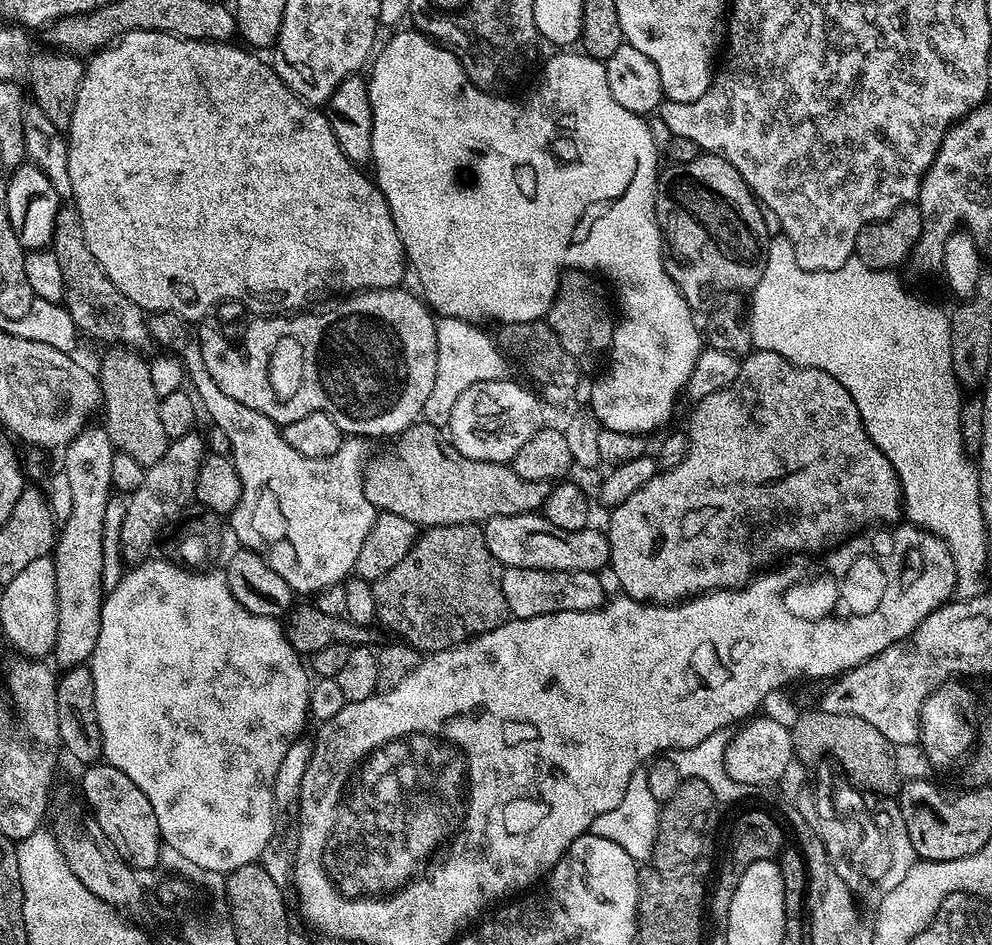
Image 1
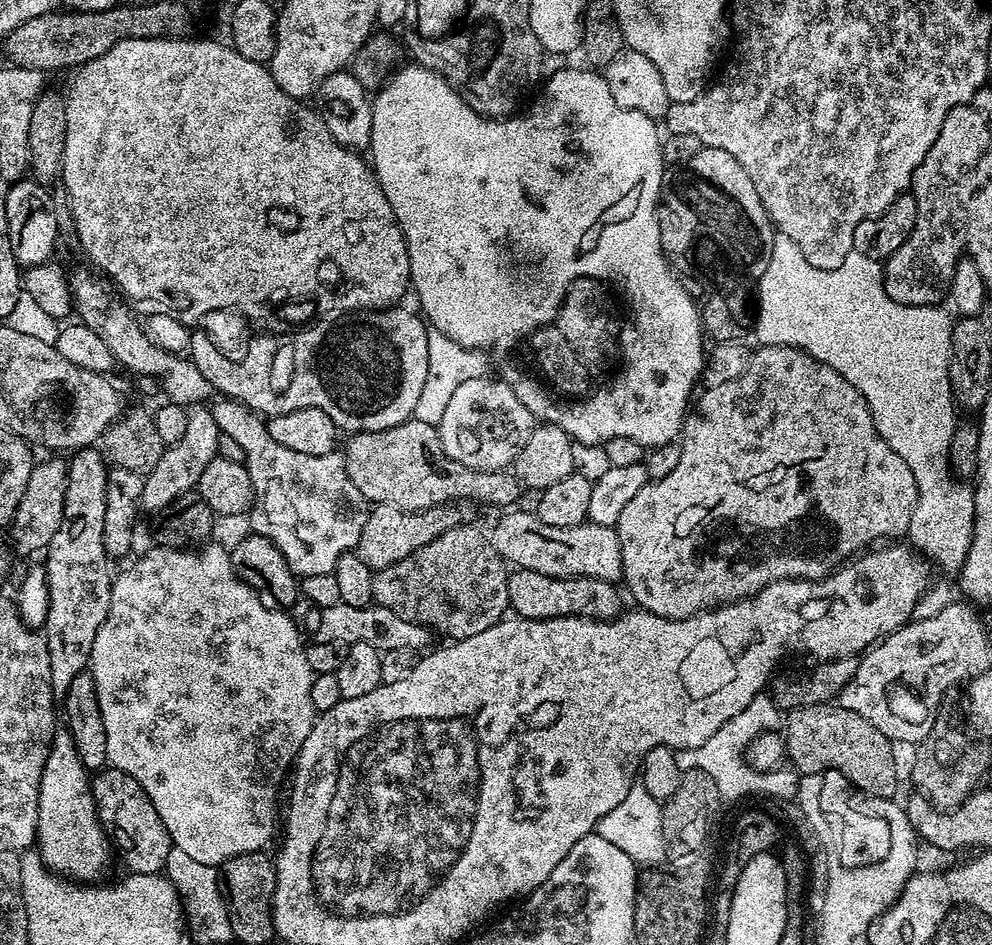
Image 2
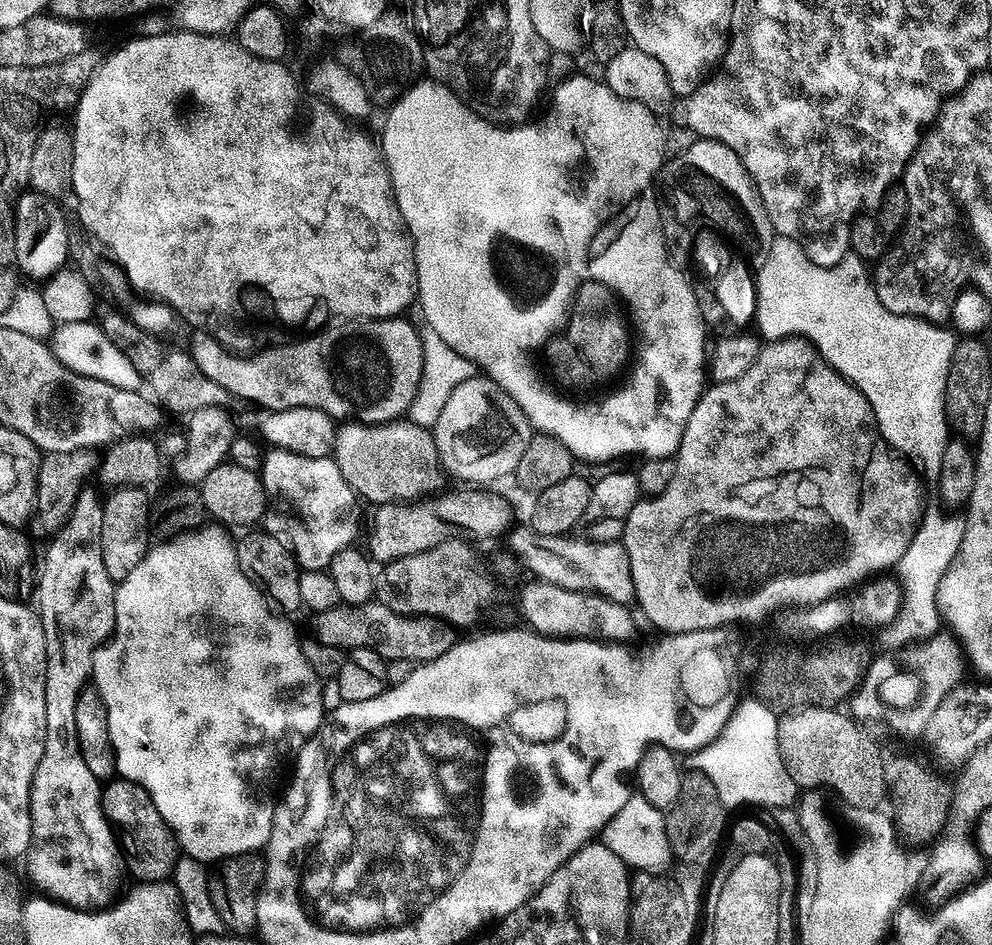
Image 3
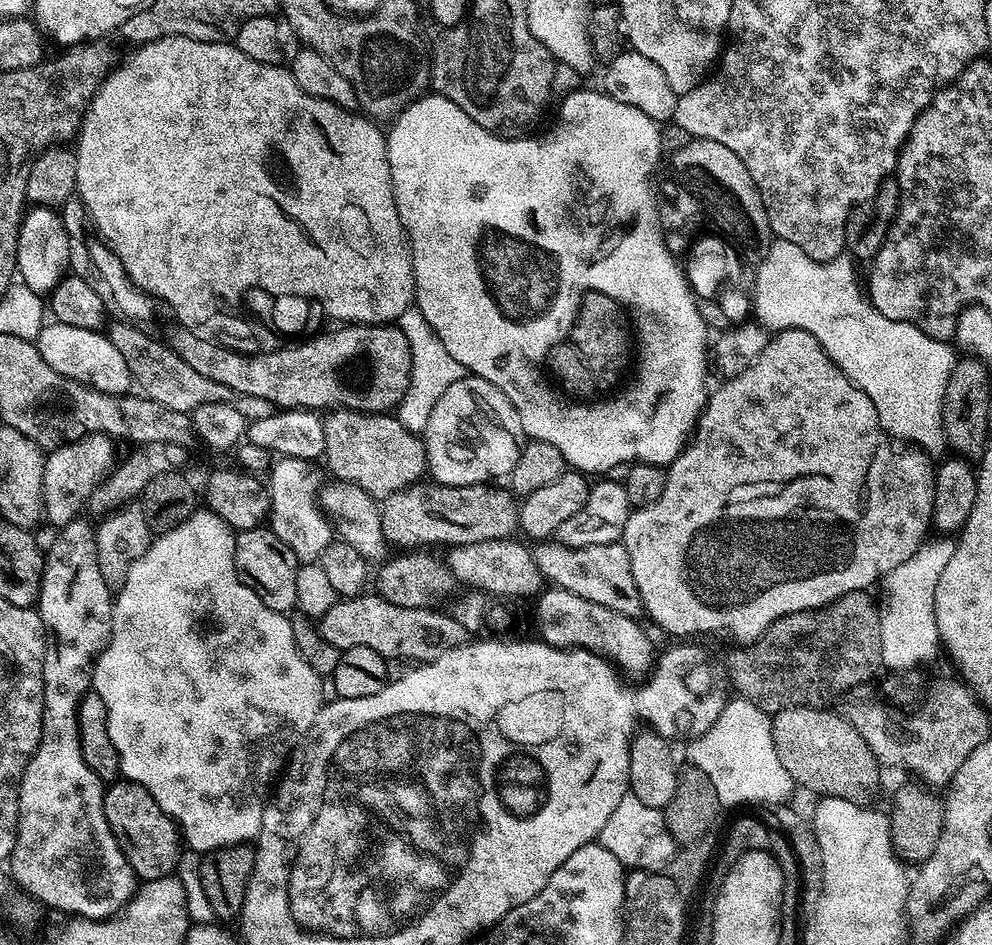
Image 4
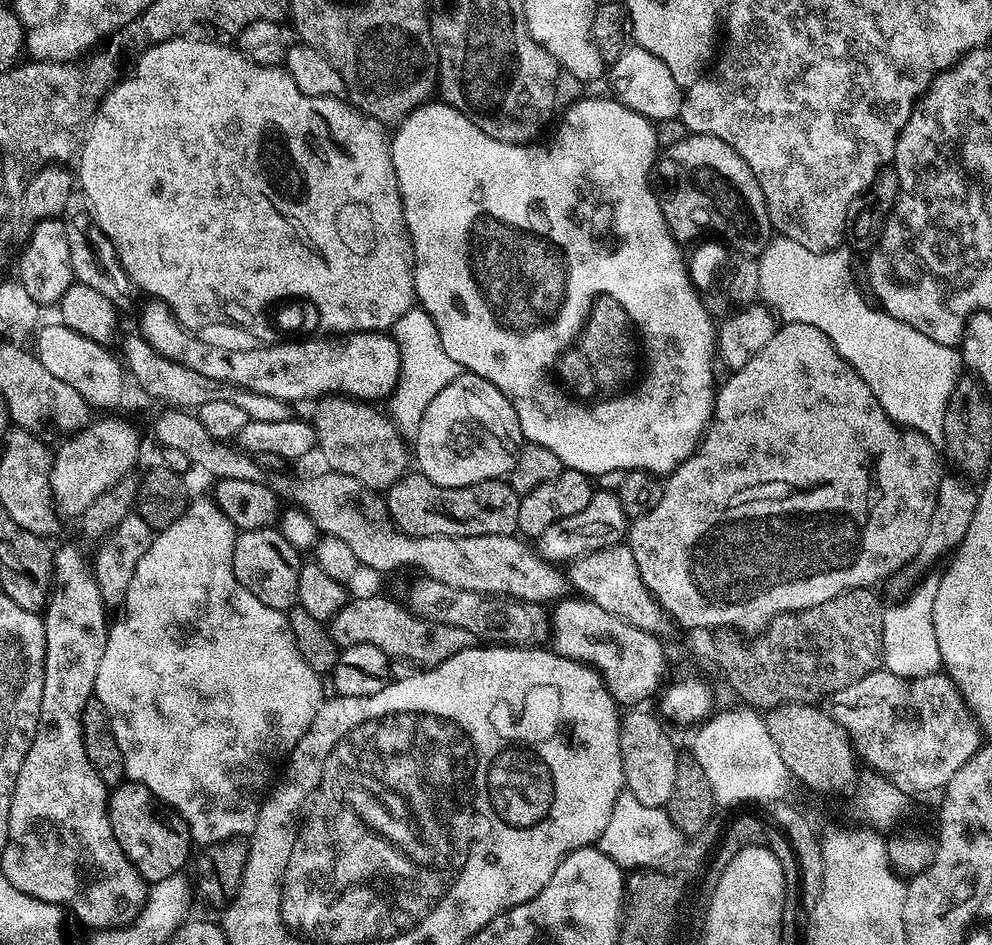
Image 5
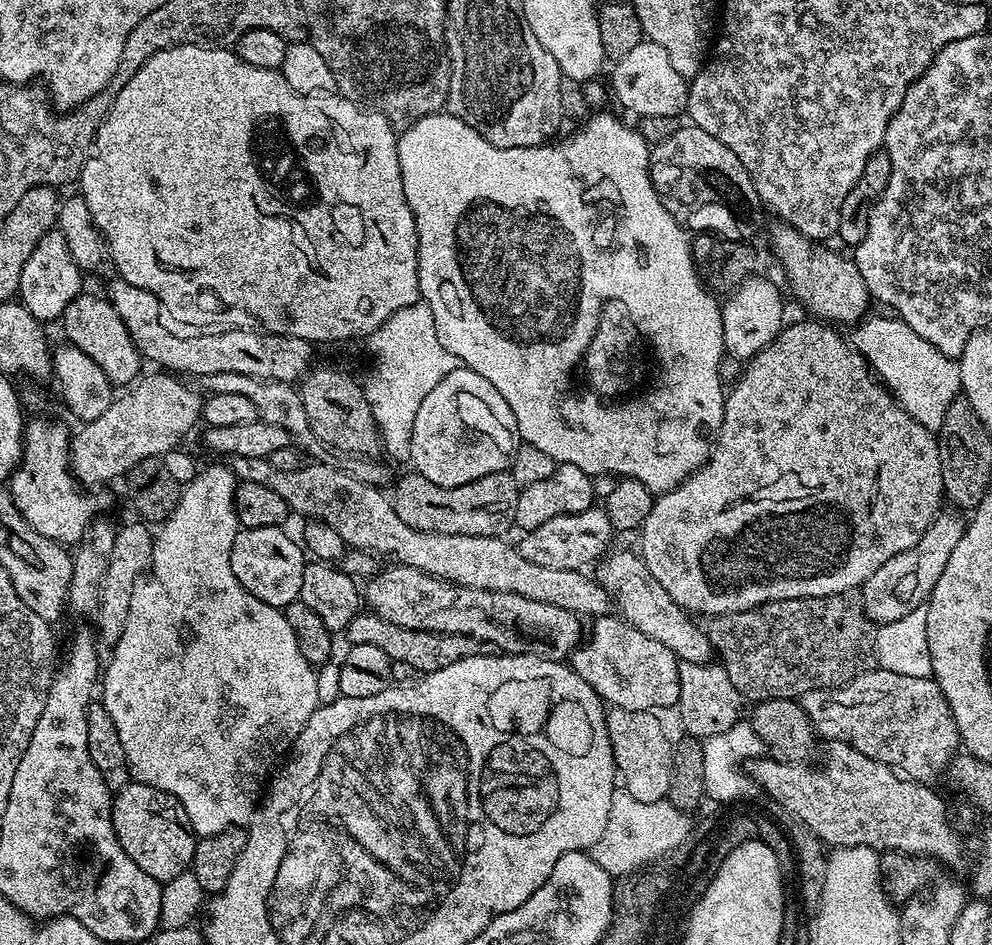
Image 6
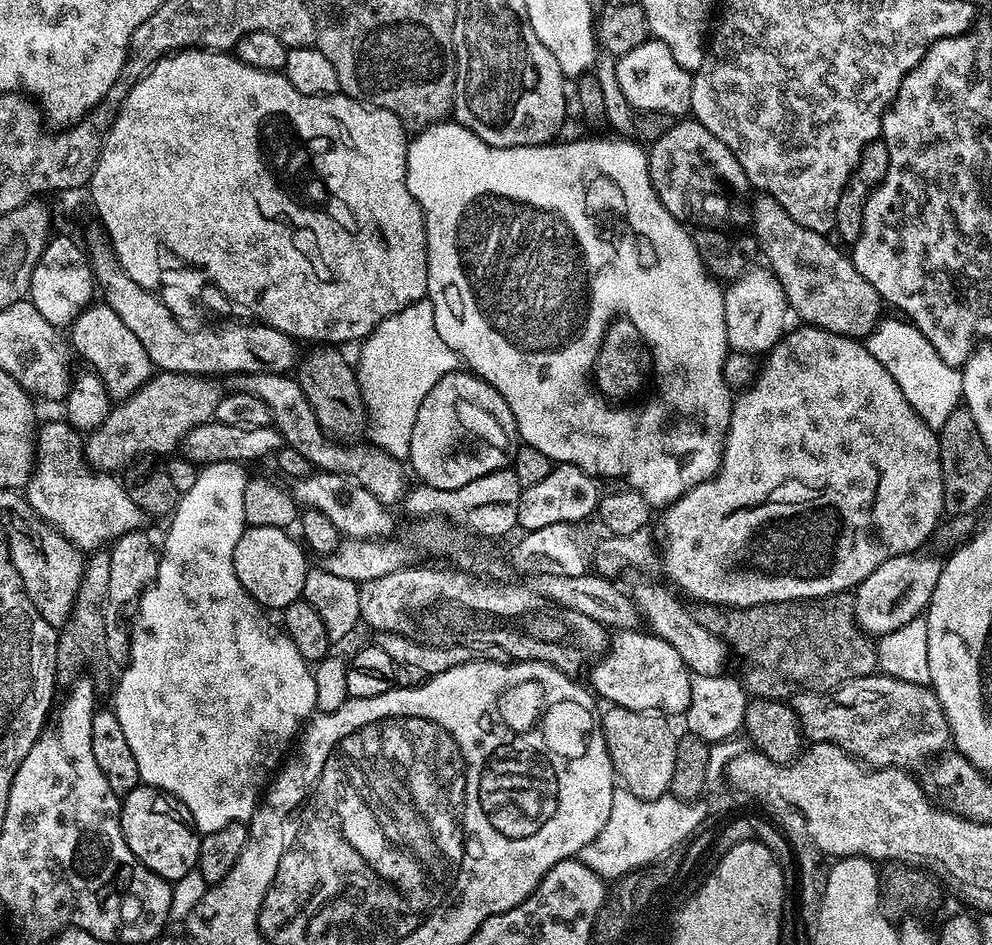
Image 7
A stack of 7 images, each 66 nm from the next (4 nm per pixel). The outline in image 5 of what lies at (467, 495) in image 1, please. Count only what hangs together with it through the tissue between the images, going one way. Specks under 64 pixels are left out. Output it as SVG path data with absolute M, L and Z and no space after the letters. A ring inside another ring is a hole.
M327 394L315 401L316 413L310 416L310 423L316 429L318 452L324 455L324 460L333 472L341 472L358 482L362 482L373 490L387 490L394 482L398 482L410 468L410 448L405 437L400 435L396 425L387 415L379 412L379 407L363 400L357 400L341 394Z

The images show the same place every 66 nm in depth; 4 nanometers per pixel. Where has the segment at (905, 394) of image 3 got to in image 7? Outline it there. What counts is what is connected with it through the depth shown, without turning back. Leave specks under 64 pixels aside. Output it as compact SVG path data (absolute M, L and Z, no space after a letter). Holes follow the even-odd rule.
M896 318L900 320L881 319L868 337L866 343L870 354L874 354L874 358L878 358L878 362L882 362L882 366L886 366L886 370L890 370L890 378L894 378L894 382L898 382L898 386L902 390L902 394L906 394L906 402L910 402L910 406L914 406L914 410L919 414L931 428L939 429L946 422L946 418L950 418L950 414L954 409L961 407L963 394L961 369L946 366L946 362L942 362L942 358L938 358L938 350L934 350L934 346L930 346L930 342L911 324L907 319Z

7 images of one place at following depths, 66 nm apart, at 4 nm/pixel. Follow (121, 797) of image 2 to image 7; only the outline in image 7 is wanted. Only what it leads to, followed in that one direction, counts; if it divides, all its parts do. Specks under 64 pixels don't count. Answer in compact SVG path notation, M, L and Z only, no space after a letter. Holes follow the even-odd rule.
M140 784L120 802L120 825L126 838L126 846L154 874L162 879L175 882L182 874L194 871L198 862L201 833L197 832L184 805L168 793Z

